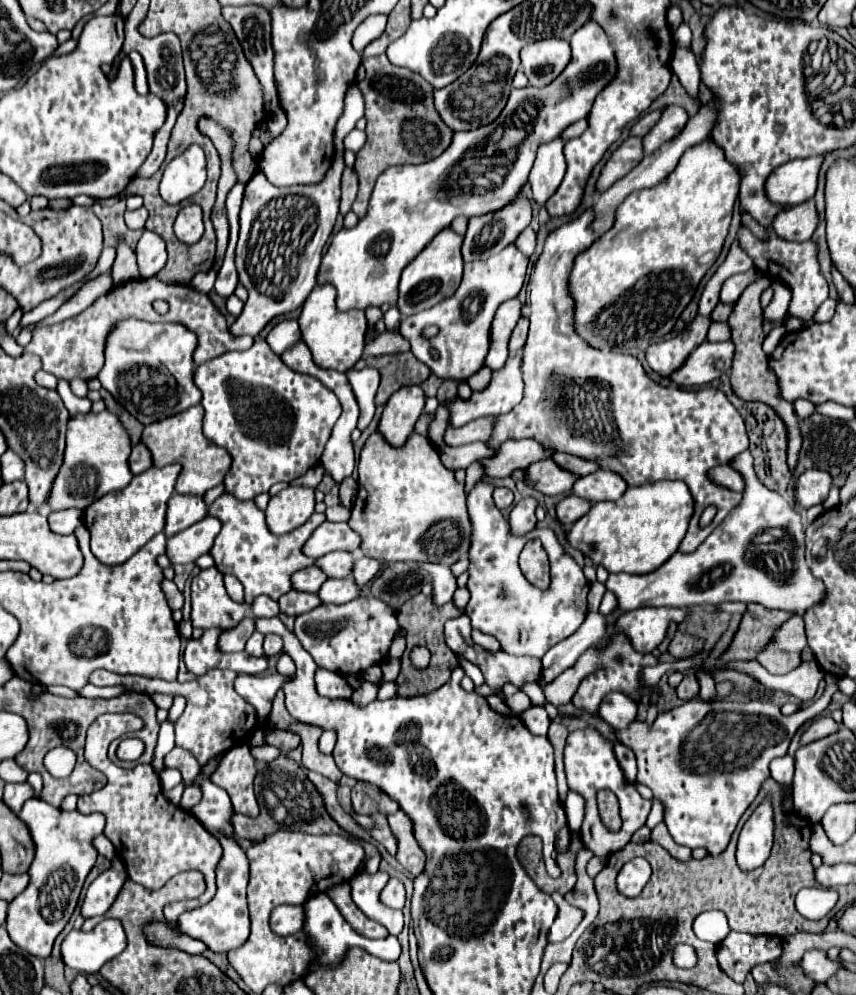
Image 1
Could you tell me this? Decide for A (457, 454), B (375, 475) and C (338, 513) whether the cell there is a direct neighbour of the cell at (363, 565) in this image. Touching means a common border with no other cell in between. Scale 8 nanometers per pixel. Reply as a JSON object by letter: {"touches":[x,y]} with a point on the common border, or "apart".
{"A":"apart","B":{"touches":[372,557]},"C":"apart"}

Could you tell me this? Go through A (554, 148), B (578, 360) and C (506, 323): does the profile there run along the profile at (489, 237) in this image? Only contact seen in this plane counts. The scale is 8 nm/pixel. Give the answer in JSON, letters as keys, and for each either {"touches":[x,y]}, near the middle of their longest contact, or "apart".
{"A":{"touches":[530,188]},"B":"apart","C":"apart"}

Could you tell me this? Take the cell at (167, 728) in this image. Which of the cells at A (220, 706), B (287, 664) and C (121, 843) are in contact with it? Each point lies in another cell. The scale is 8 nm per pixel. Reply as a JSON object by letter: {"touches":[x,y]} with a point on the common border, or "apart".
{"A":{"touches":[174,733]},"B":"apart","C":{"touches":[154,769]}}

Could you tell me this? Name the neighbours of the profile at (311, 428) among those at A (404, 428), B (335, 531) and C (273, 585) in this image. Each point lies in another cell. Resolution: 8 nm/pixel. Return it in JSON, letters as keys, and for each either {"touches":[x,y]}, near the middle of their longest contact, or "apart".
{"A":"apart","B":"apart","C":{"touches":[238,498]}}

